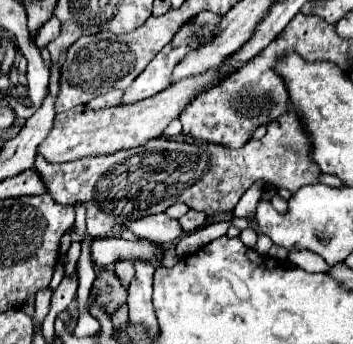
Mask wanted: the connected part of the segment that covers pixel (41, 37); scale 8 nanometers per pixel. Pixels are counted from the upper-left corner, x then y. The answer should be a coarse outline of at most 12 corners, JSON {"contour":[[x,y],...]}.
{"contour":[[50,18],[36,34],[34,42],[44,48],[58,36],[60,22]]}

